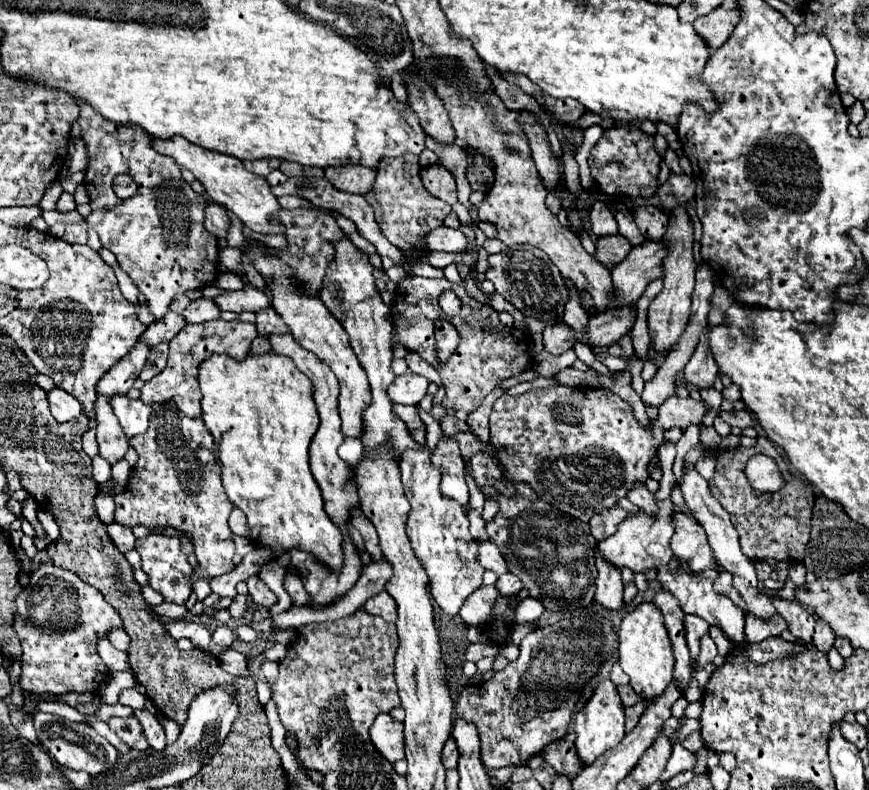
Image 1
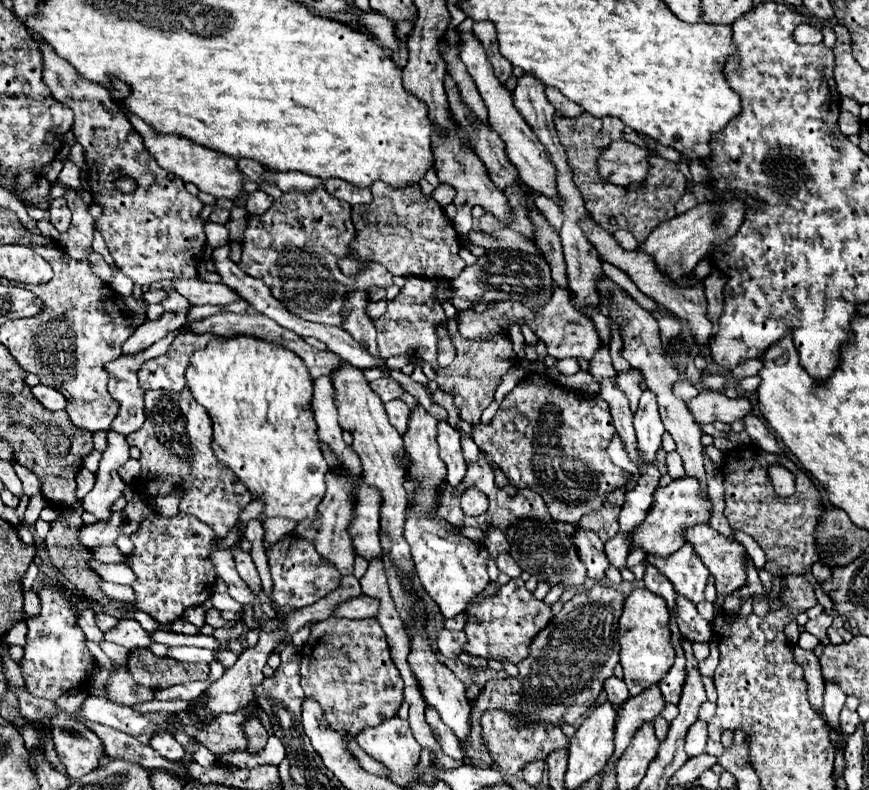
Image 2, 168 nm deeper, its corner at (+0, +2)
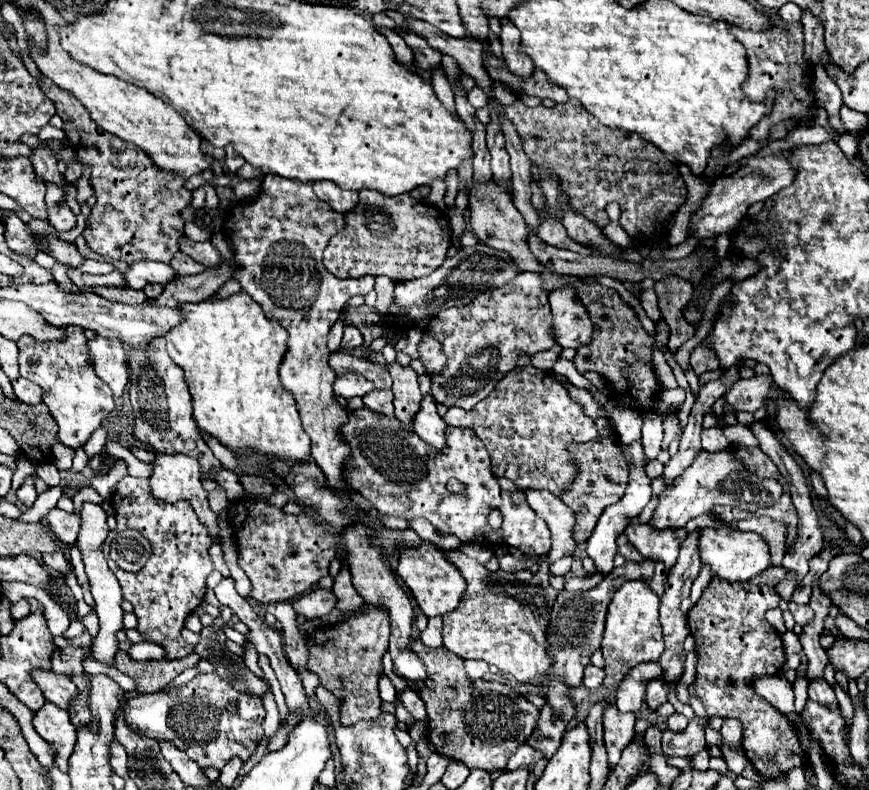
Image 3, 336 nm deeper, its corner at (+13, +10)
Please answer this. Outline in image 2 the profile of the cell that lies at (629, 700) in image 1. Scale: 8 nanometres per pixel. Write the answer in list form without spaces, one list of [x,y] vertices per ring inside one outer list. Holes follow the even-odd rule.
[[[610,676],[606,682],[604,682],[604,690],[606,690],[606,696],[608,696],[608,702],[612,706],[616,704],[622,704],[628,700],[628,688],[624,684],[624,680],[616,678],[616,676]]]

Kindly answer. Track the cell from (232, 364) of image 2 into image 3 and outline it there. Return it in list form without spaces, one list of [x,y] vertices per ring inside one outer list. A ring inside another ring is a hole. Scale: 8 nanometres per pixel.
[[[237,292],[225,300],[207,298],[197,304],[183,304],[181,310],[185,314],[183,324],[167,332],[165,338],[171,360],[185,372],[197,426],[229,448],[245,466],[255,470],[269,468],[277,480],[285,480],[295,466],[311,460],[311,440],[301,428],[295,400],[279,384],[279,366],[287,354],[287,332],[267,320],[263,308],[245,292]]]

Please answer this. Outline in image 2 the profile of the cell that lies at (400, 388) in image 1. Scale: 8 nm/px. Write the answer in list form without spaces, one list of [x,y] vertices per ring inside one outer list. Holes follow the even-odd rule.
[[[378,378],[378,380],[372,380],[372,382],[370,382],[370,388],[380,396],[382,402],[400,398],[400,396],[404,394],[404,390],[400,388],[400,384],[394,382],[392,378]]]

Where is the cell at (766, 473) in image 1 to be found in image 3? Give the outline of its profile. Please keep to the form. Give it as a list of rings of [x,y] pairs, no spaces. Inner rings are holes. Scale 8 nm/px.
[[[701,450],[695,462],[683,470],[673,484],[665,486],[659,494],[657,508],[651,518],[651,526],[655,530],[667,530],[667,528],[683,528],[691,518],[697,518],[701,514],[709,514],[715,504],[733,506],[747,512],[757,512],[761,508],[767,508],[775,504],[781,496],[781,484],[777,480],[761,480],[747,472],[739,462],[735,462],[729,454],[729,450],[723,450],[719,454],[711,454]]]

